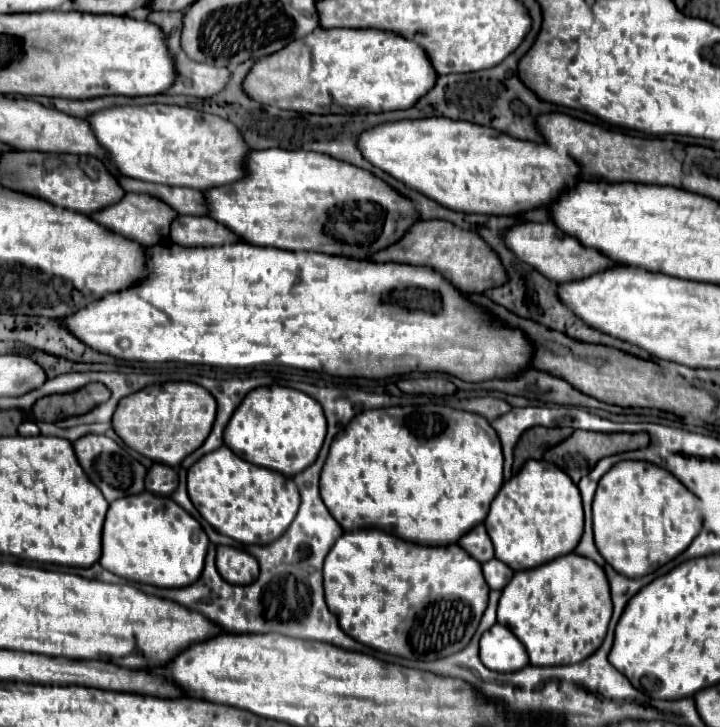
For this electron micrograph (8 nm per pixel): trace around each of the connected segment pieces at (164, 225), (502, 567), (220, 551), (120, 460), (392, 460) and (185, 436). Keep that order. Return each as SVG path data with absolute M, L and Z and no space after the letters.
M127 193L119 203L109 205L109 207L105 207L101 211L95 211L89 217L95 223L103 225L105 229L109 229L109 231L113 231L113 233L117 233L117 235L121 235L125 239L137 241L143 247L149 247L149 245L155 245L155 243L169 237L169 225L175 219L175 215L177 213L169 205L165 205L163 201L159 201L155 197L139 195L139 193Z
M493 559L493 561L487 561L487 565L483 565L483 575L491 589L503 589L507 581L511 581L513 571L503 561Z
M229 545L217 547L217 569L221 577L233 585L249 585L259 577L259 563L255 557Z
M85 435L85 437L77 439L73 443L73 447L75 447L75 455L77 455L83 471L101 489L101 493L105 495L105 499L109 503L119 497L125 497L125 495L137 495L145 489L143 479L145 479L147 469L107 435Z
M433 403L359 413L335 435L321 473L323 501L327 501L327 509L345 531L375 527L423 545L457 543L467 529L483 523L501 483L501 441L489 421L477 413Z
M173 381L163 385L149 385L119 401L113 415L113 429L127 447L149 457L151 461L179 467L179 463L199 449L211 433L217 413L215 397L195 383Z

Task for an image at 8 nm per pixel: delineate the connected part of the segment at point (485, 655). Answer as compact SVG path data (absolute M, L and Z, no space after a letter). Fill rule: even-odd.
M495 623L481 637L481 663L493 671L519 671L527 665L527 651L519 639L503 625Z

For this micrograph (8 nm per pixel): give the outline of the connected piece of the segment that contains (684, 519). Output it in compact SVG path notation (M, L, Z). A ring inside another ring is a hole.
M619 461L619 465L613 465L599 481L599 487L595 491L593 499L593 513L595 513L595 545L603 559L613 567L619 569L625 577L643 577L659 569L661 565L675 559L679 553L683 553L691 541L697 537L703 517L701 517L701 501L695 497L675 475L669 471L655 467L653 463L643 461Z

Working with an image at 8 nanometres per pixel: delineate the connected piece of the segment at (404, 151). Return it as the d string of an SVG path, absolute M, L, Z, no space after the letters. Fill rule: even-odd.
M445 117L381 123L365 129L355 143L373 167L461 213L515 215L549 205L567 185L577 181L577 165L561 149L519 141L491 127Z

